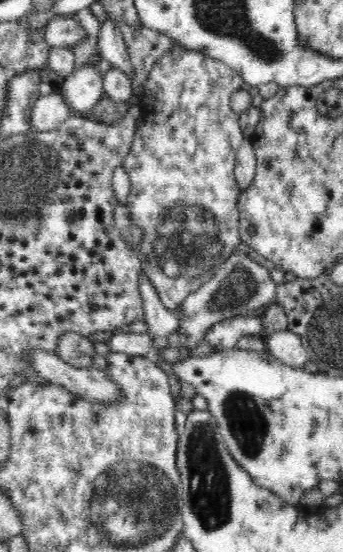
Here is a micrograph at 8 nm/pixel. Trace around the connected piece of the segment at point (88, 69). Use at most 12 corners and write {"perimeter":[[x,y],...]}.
{"perimeter":[[85,65],[64,81],[72,109],[90,111],[105,95],[103,65]]}

